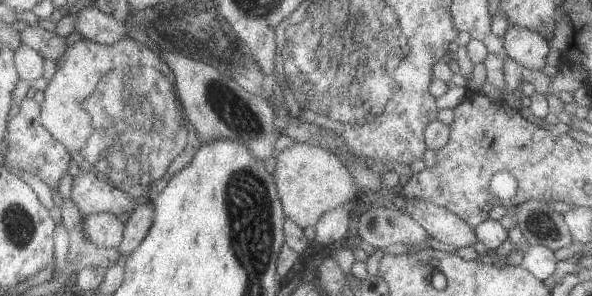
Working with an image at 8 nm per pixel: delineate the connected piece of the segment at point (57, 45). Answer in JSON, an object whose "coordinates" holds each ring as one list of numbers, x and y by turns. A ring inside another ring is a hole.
{"coordinates":[[28,26,22,32,22,40,25,45,32,46,34,50,38,50,46,59,59,62,62,56,70,50,68,38,56,34,55,31,48,32,40,26]]}

